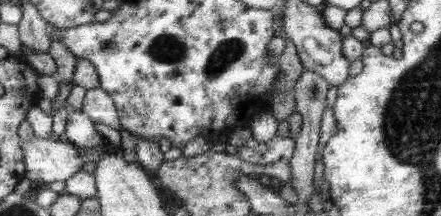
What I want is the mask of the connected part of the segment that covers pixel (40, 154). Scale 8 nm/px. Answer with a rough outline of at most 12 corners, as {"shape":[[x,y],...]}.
{"shape":[[58,139],[22,142],[27,177],[65,182],[82,171],[80,150]]}

